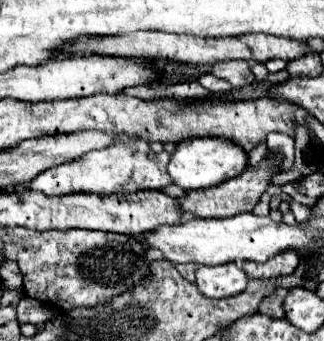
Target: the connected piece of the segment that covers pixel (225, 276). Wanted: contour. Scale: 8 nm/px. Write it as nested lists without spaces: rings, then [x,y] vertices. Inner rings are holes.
[[[235,262],[219,266],[199,266],[195,272],[197,288],[207,298],[227,298],[245,290],[249,278]]]

